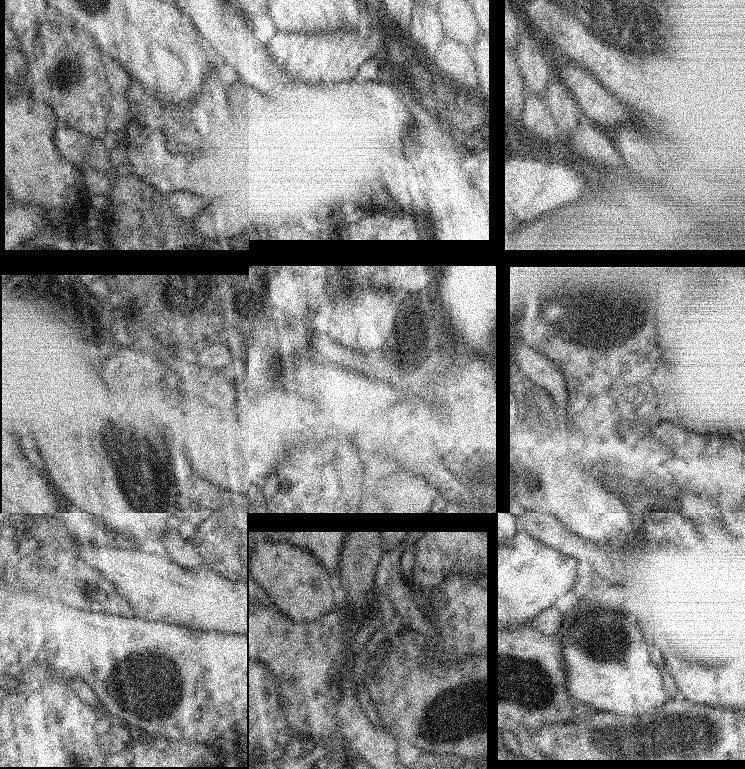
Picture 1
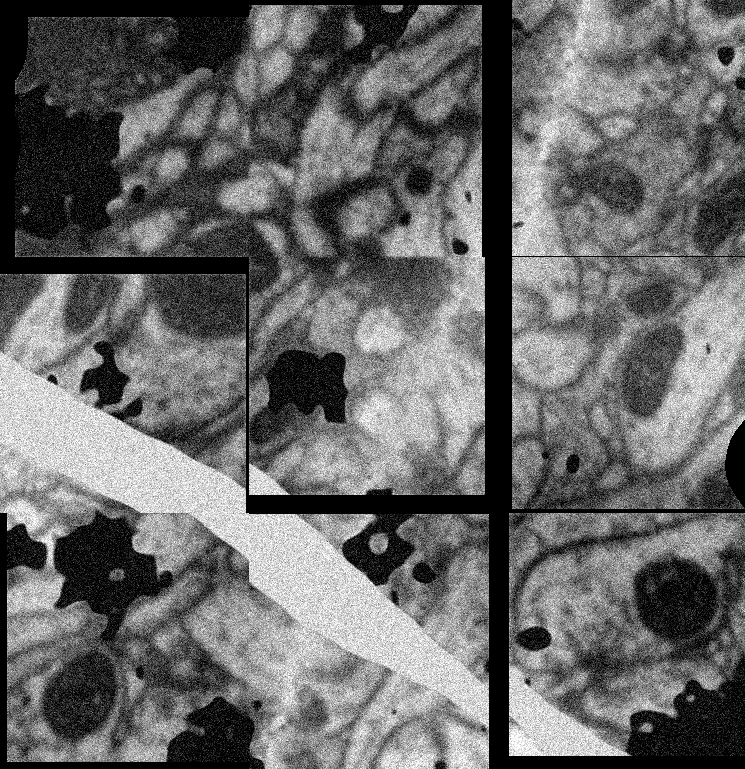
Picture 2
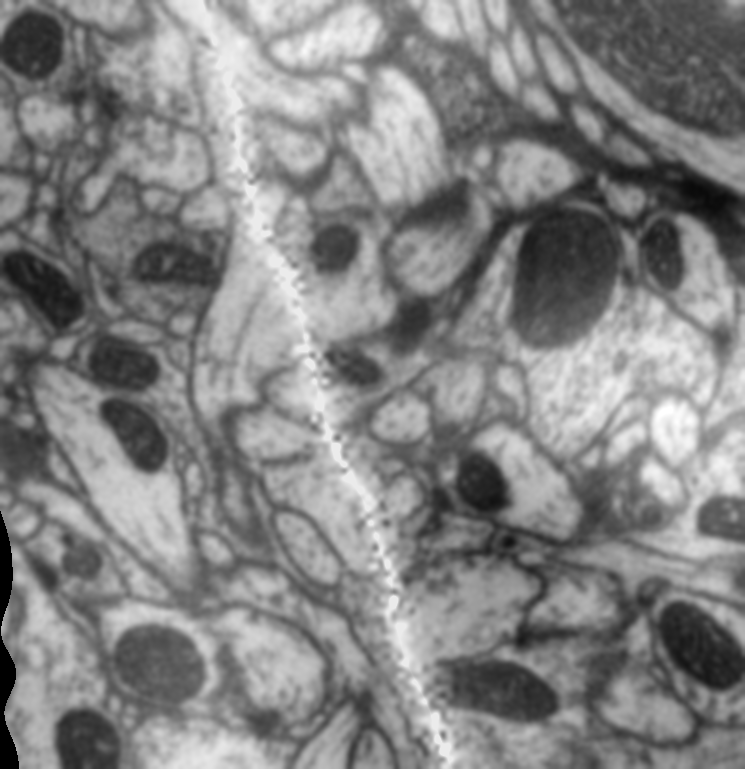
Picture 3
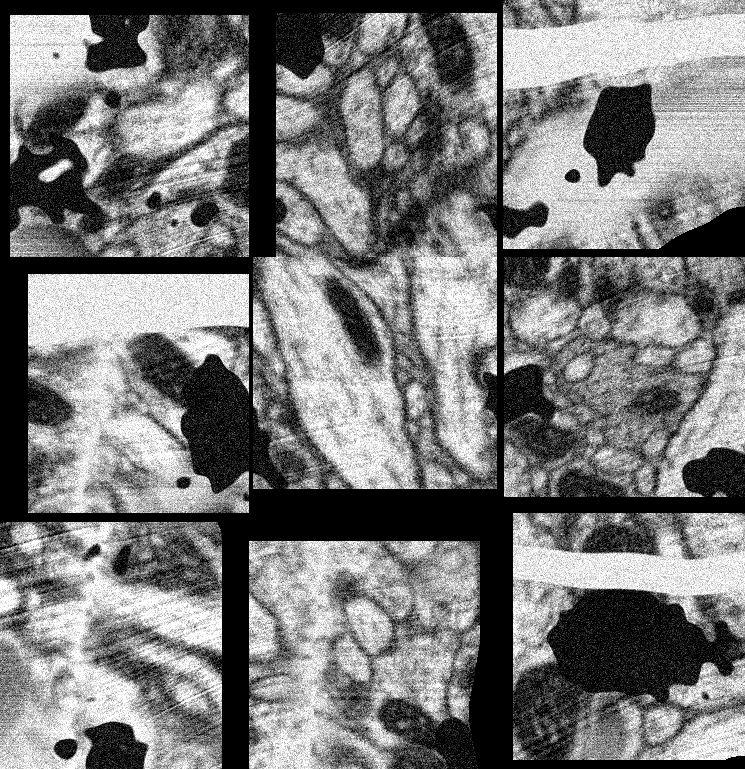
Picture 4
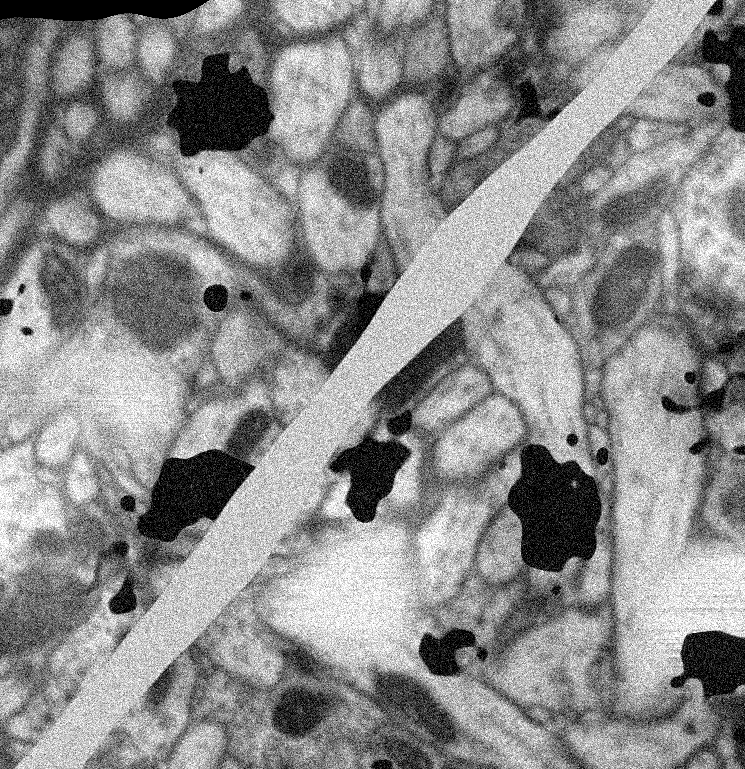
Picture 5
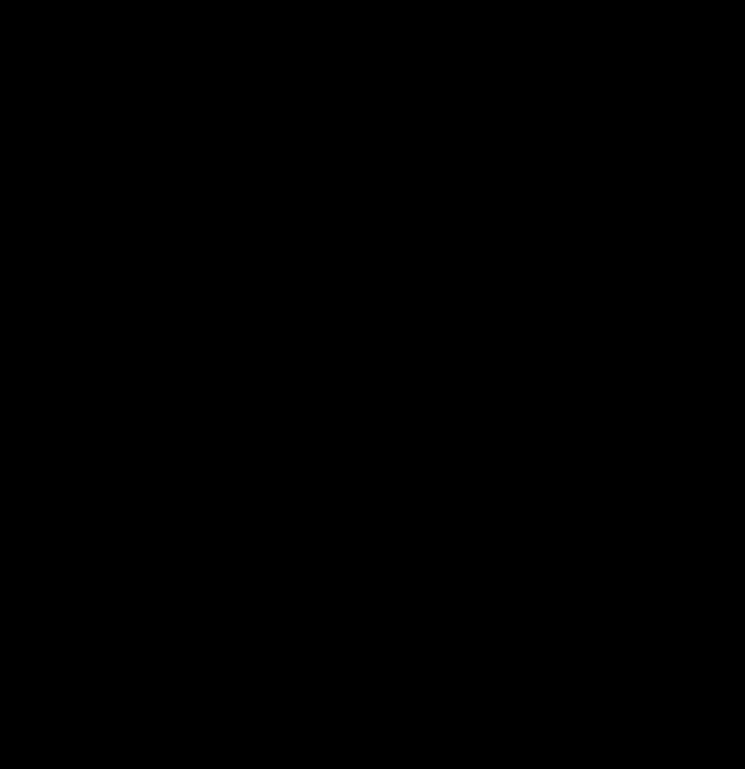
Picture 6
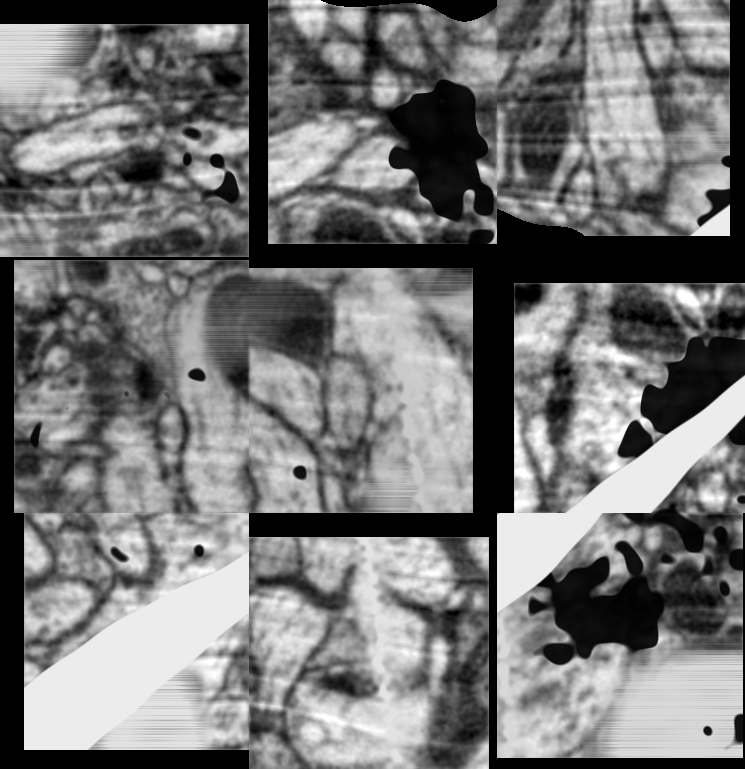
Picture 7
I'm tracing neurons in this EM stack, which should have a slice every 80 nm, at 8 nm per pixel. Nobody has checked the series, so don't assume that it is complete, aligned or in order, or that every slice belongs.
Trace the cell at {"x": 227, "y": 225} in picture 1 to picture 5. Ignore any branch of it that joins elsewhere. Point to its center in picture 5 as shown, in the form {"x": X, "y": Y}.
{"x": 441, "y": 153}

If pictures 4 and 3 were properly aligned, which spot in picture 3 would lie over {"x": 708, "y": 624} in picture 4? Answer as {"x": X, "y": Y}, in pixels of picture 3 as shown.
{"x": 254, "y": 701}

